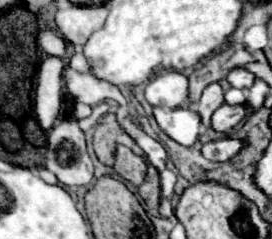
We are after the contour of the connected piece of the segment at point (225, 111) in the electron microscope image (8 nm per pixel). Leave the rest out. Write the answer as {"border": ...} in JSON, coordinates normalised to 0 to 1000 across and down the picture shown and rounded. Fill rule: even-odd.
{"border":[[[820,435],[820,444],[783,477],[776,519],[783,519],[790,544],[835,552],[835,544],[879,527],[879,519],[908,494],[908,477],[915,477],[915,452],[908,452],[901,435],[864,435],[864,444]]]}

